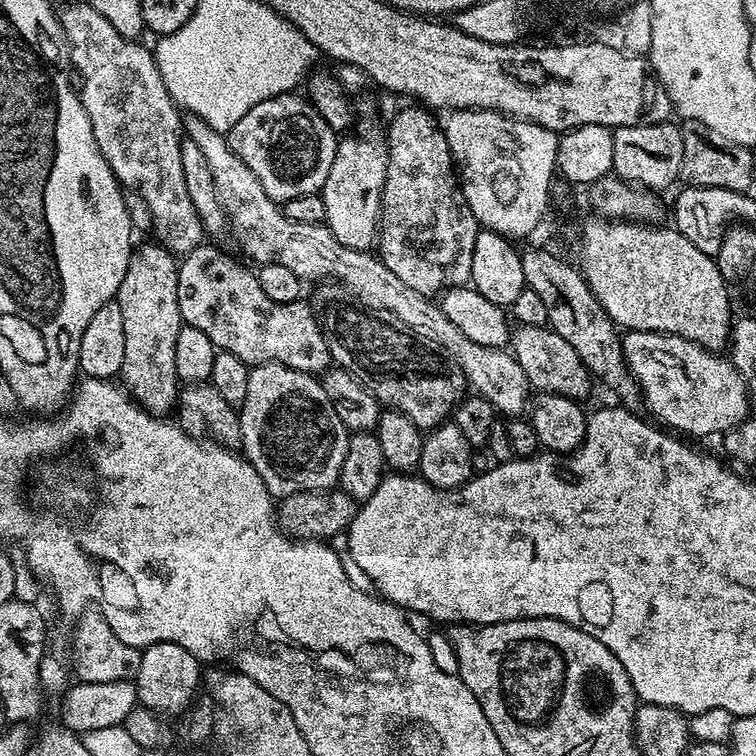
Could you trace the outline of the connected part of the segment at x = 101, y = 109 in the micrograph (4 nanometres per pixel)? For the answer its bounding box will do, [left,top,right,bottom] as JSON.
[59,2,206,258]

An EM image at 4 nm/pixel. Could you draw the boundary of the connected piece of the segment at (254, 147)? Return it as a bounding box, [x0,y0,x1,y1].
[226,94,338,202]

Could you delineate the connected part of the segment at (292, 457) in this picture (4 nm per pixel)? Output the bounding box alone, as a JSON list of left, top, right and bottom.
[238,364,350,498]

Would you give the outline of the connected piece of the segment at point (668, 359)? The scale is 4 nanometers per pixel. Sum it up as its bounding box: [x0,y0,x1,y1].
[623,332,750,436]

